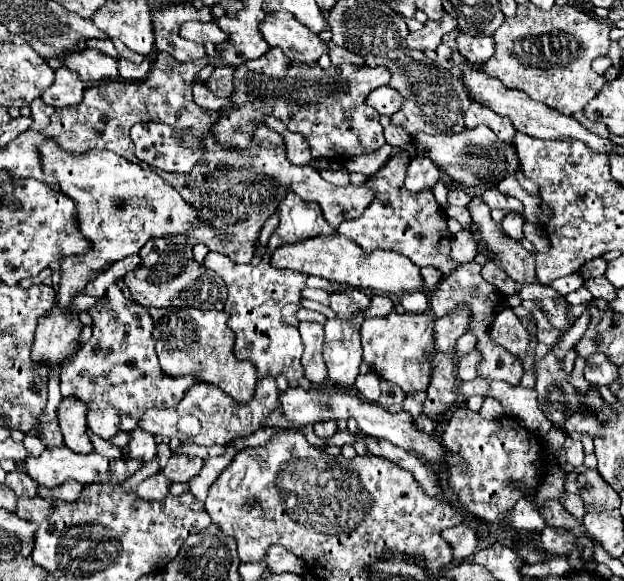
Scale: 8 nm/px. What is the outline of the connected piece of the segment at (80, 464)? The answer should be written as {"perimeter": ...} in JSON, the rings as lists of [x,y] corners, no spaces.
{"perimeter":[[[66,445],[62,447],[46,447],[42,451],[42,455],[34,457],[34,455],[26,455],[26,459],[22,461],[22,467],[24,471],[40,485],[52,489],[52,487],[58,487],[60,483],[68,481],[68,479],[74,479],[82,485],[90,485],[90,483],[120,483],[124,481],[126,477],[130,477],[138,467],[142,465],[142,461],[138,459],[130,459],[130,457],[118,457],[118,459],[110,459],[110,457],[104,457],[104,455],[98,455],[98,453],[92,453],[92,455],[80,455],[80,453],[74,453],[70,451]]]}

